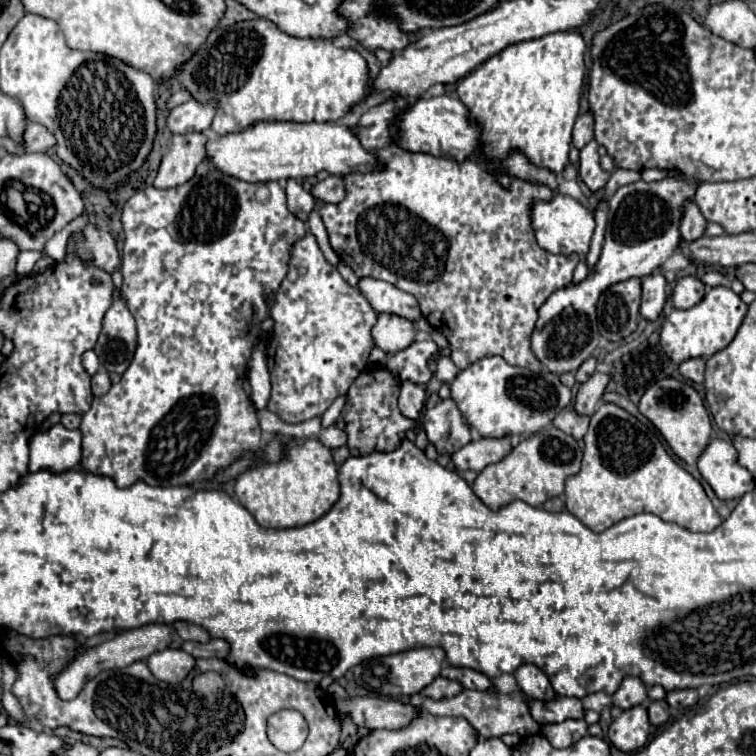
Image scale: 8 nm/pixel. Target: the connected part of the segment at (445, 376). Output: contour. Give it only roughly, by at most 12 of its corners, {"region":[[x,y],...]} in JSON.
{"region":[[439,357],[435,377],[451,383],[459,369],[449,357]]}

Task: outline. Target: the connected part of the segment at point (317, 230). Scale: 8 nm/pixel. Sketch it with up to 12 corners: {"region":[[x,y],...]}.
{"region":[[317,211],[309,215],[309,229],[317,237],[325,259],[331,265],[339,263],[329,245],[327,231]]}

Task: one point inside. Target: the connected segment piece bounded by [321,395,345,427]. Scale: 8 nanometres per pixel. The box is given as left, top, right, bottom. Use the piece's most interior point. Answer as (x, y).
(332, 413)

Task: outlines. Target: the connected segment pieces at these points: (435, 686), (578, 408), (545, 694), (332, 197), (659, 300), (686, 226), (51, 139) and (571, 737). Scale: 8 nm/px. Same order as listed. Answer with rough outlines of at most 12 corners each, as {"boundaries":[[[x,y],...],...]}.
{"boundaries":[[[437,677],[421,693],[431,699],[455,697],[463,691],[459,681]],[[593,373],[575,397],[575,413],[593,415],[609,373]],[[533,663],[515,675],[521,691],[531,699],[555,697],[547,675]],[[339,175],[319,181],[311,195],[325,203],[339,203],[345,187]],[[661,271],[643,279],[641,315],[653,321],[667,299]],[[689,201],[683,209],[681,235],[695,241],[705,235],[707,221]],[[27,123],[23,135],[27,153],[47,153],[55,147],[51,135],[39,123]],[[567,719],[543,727],[557,749],[571,747],[587,735],[583,719]]]}

